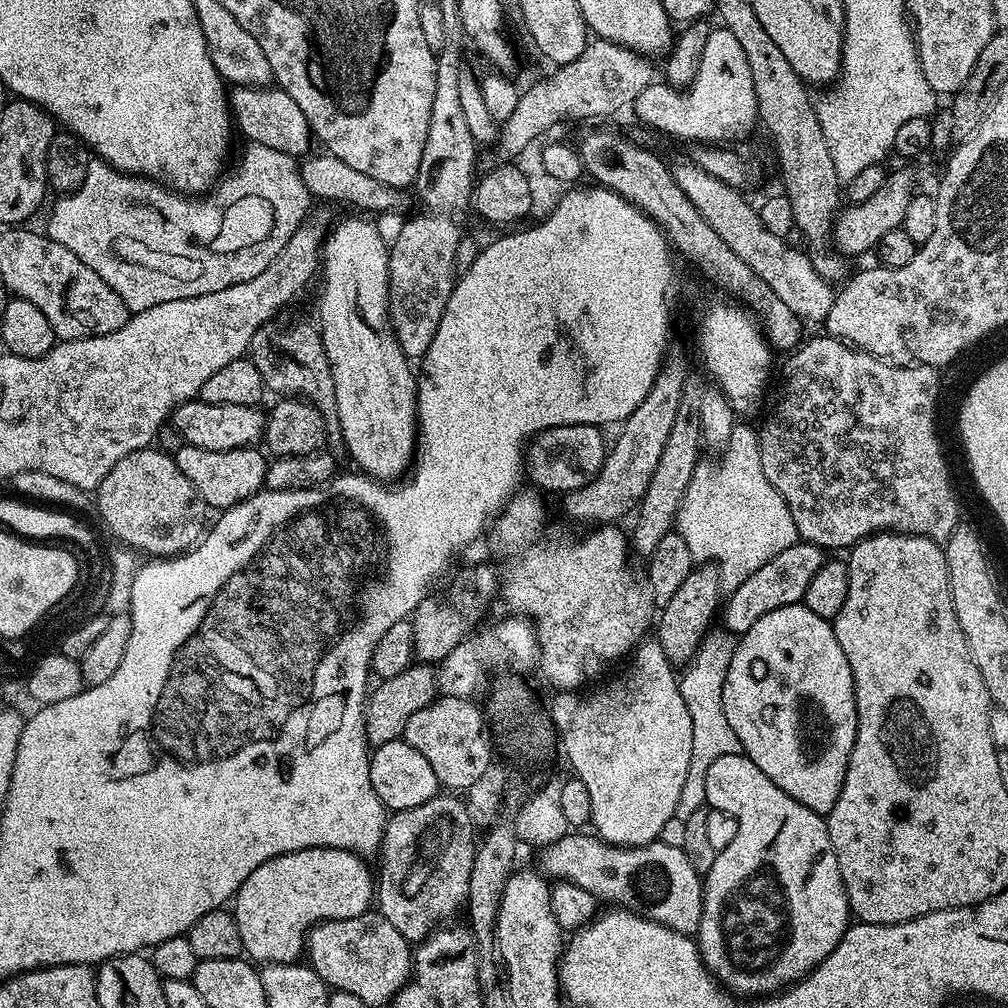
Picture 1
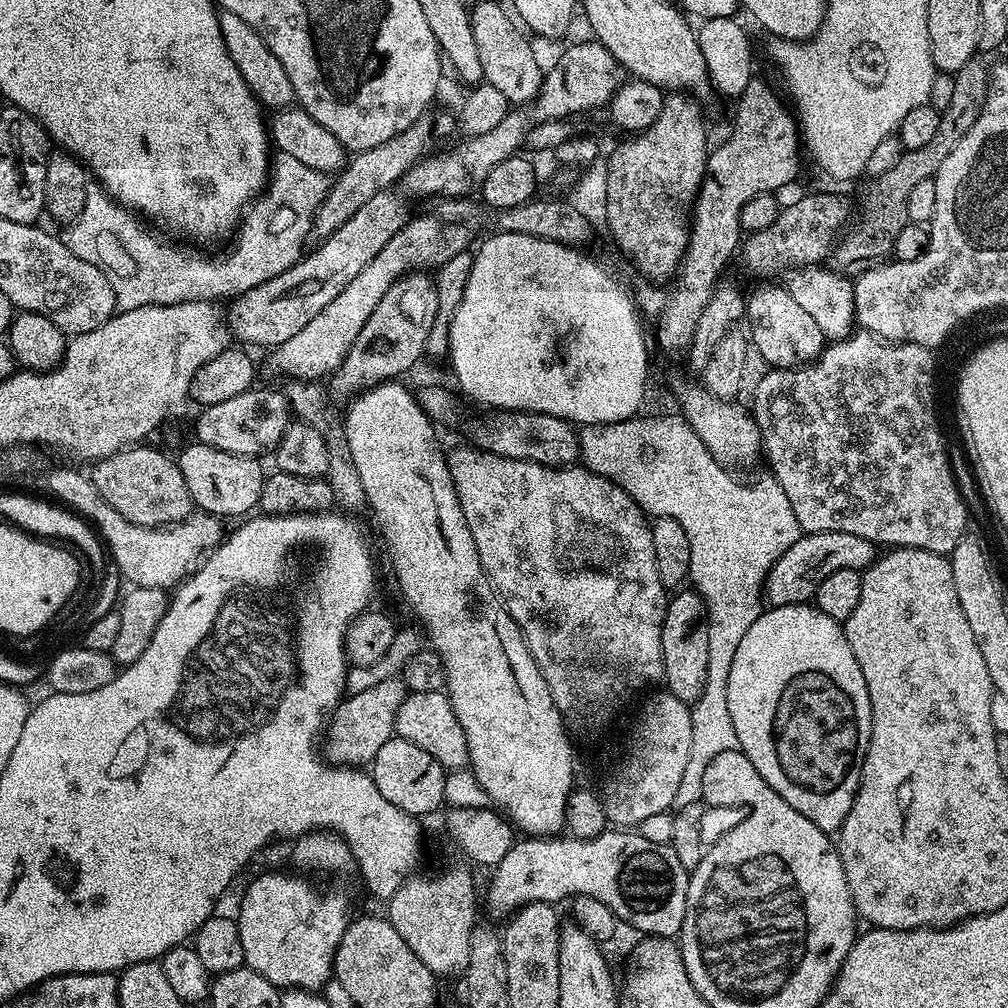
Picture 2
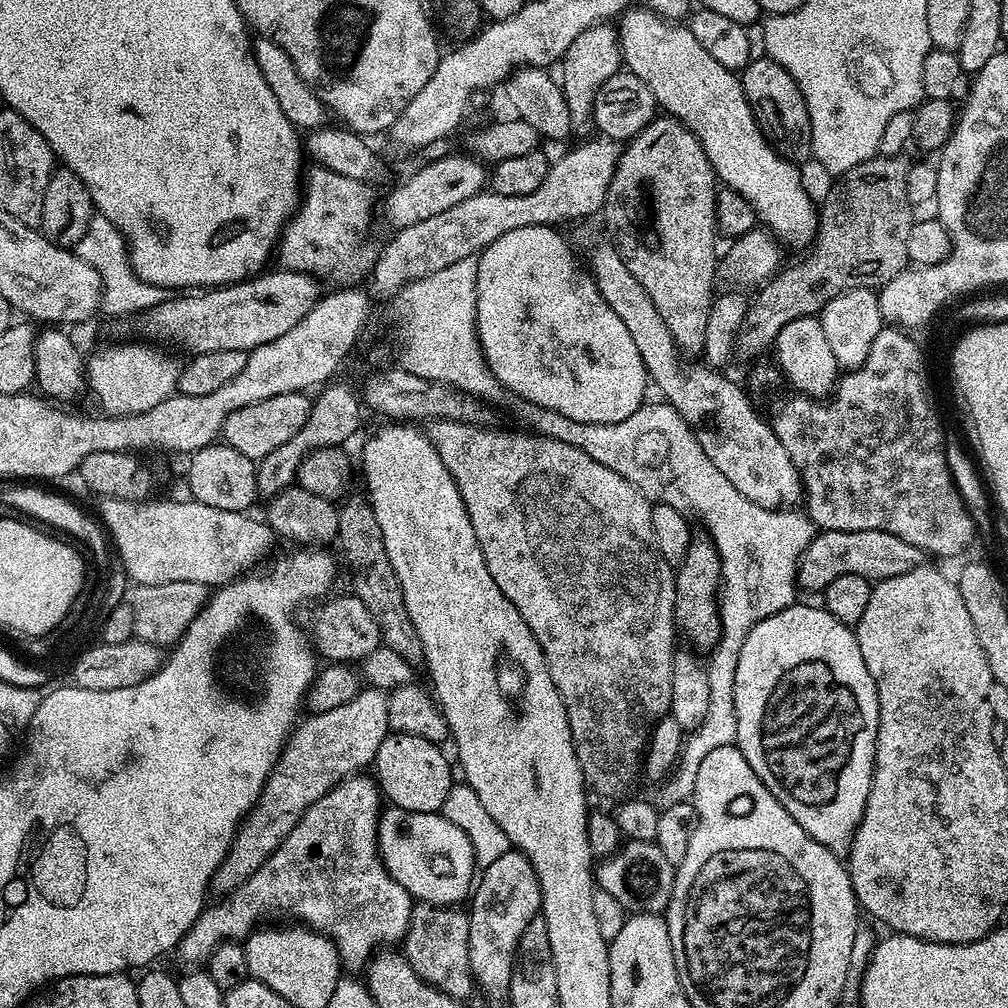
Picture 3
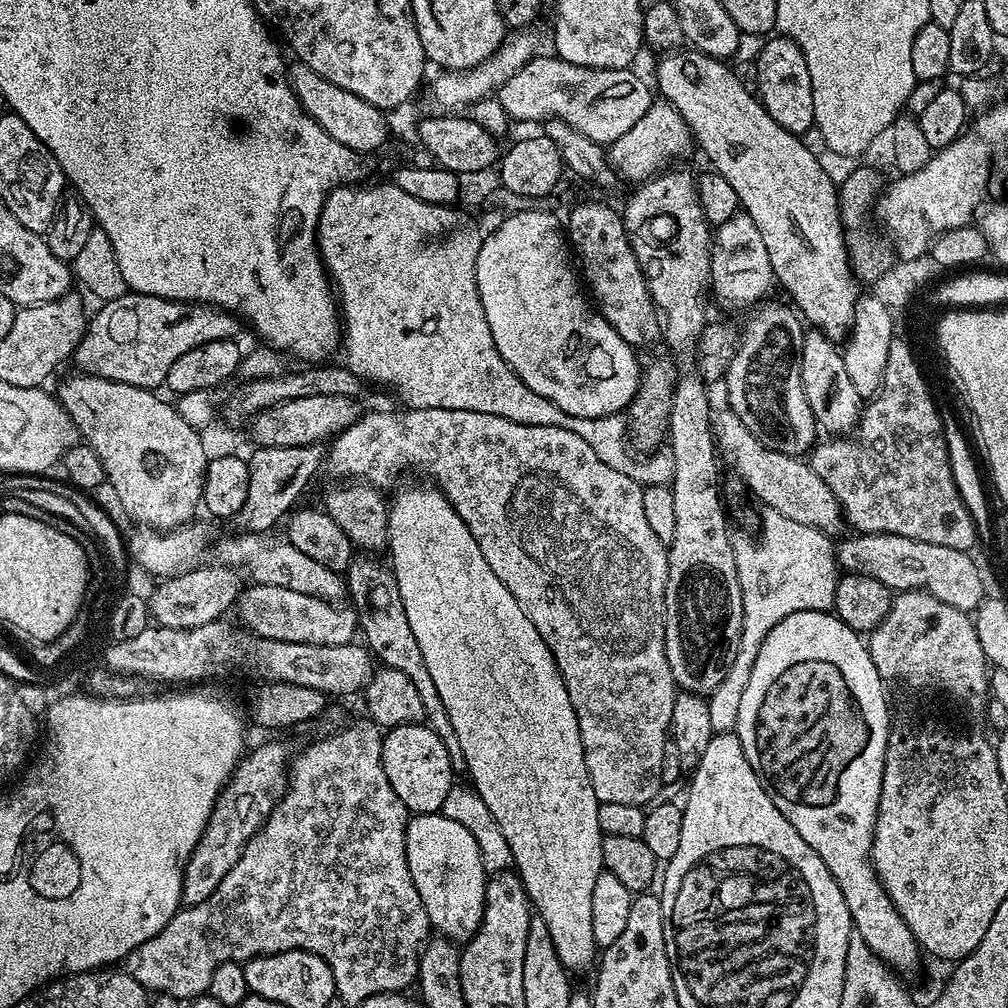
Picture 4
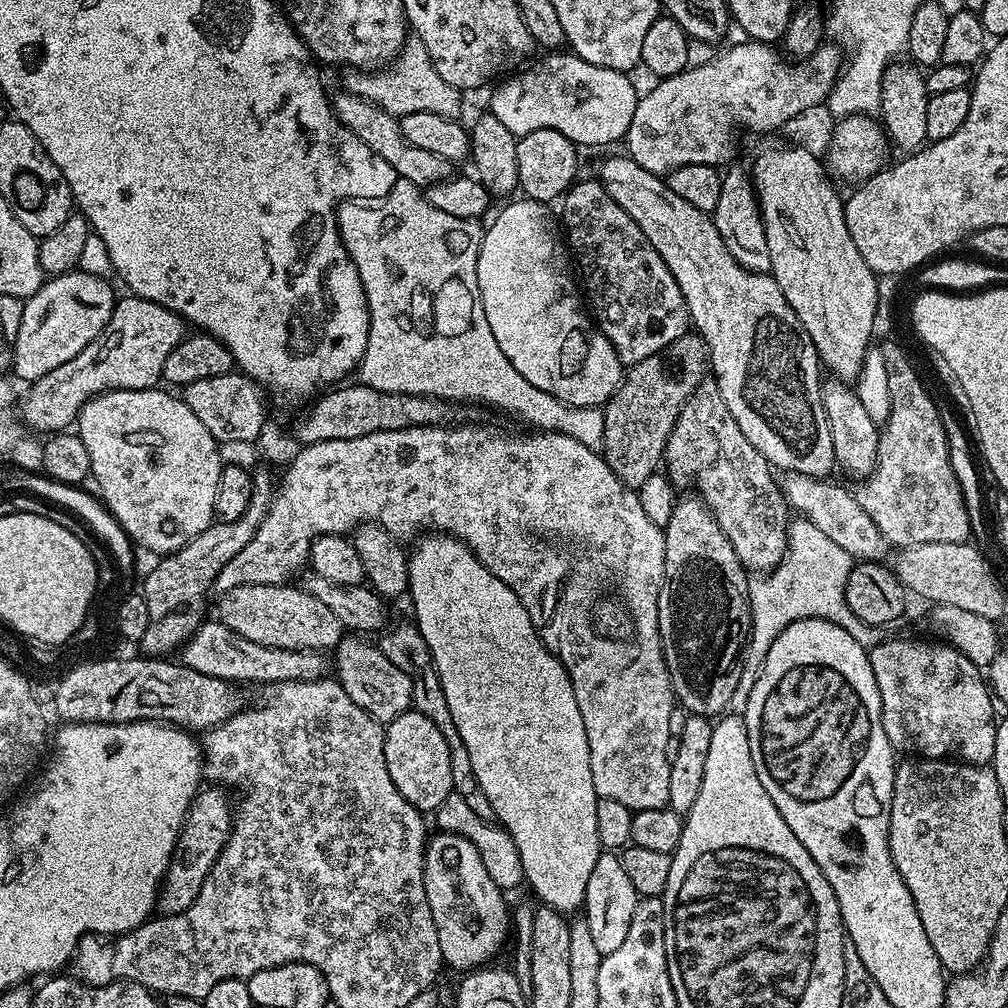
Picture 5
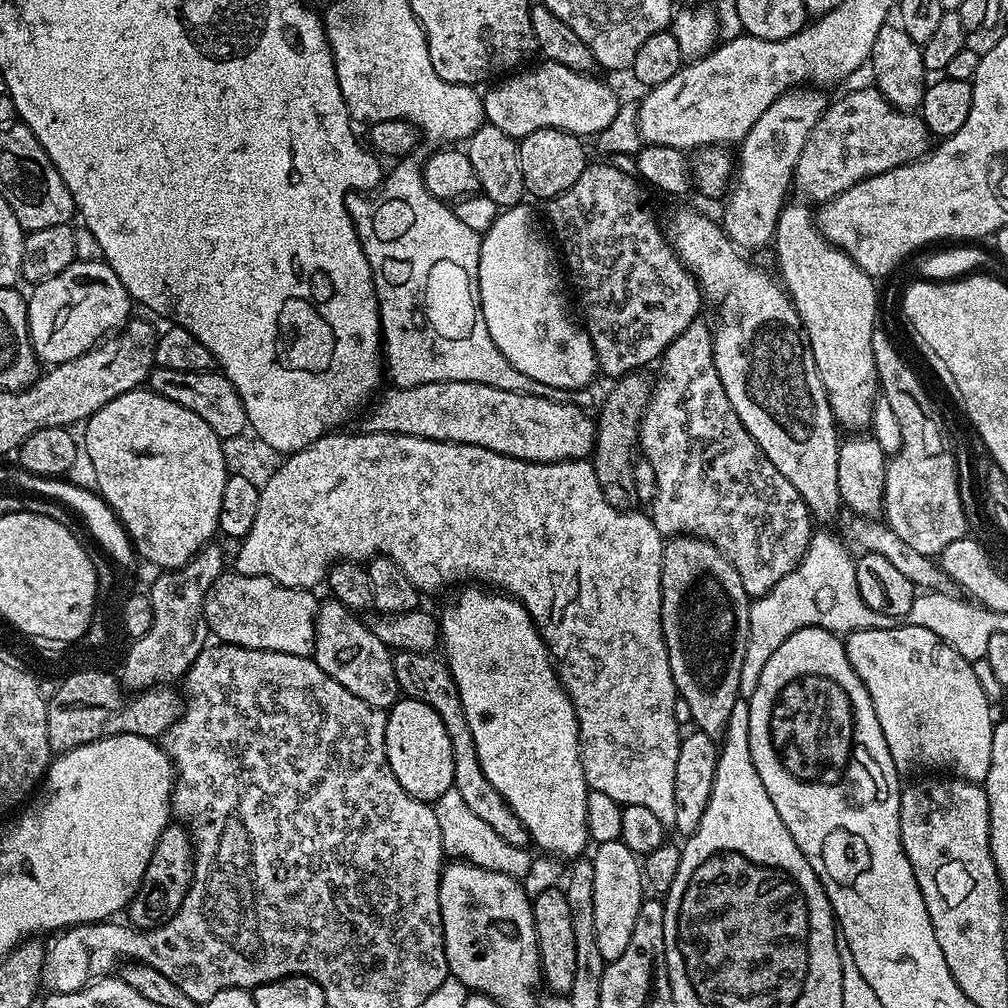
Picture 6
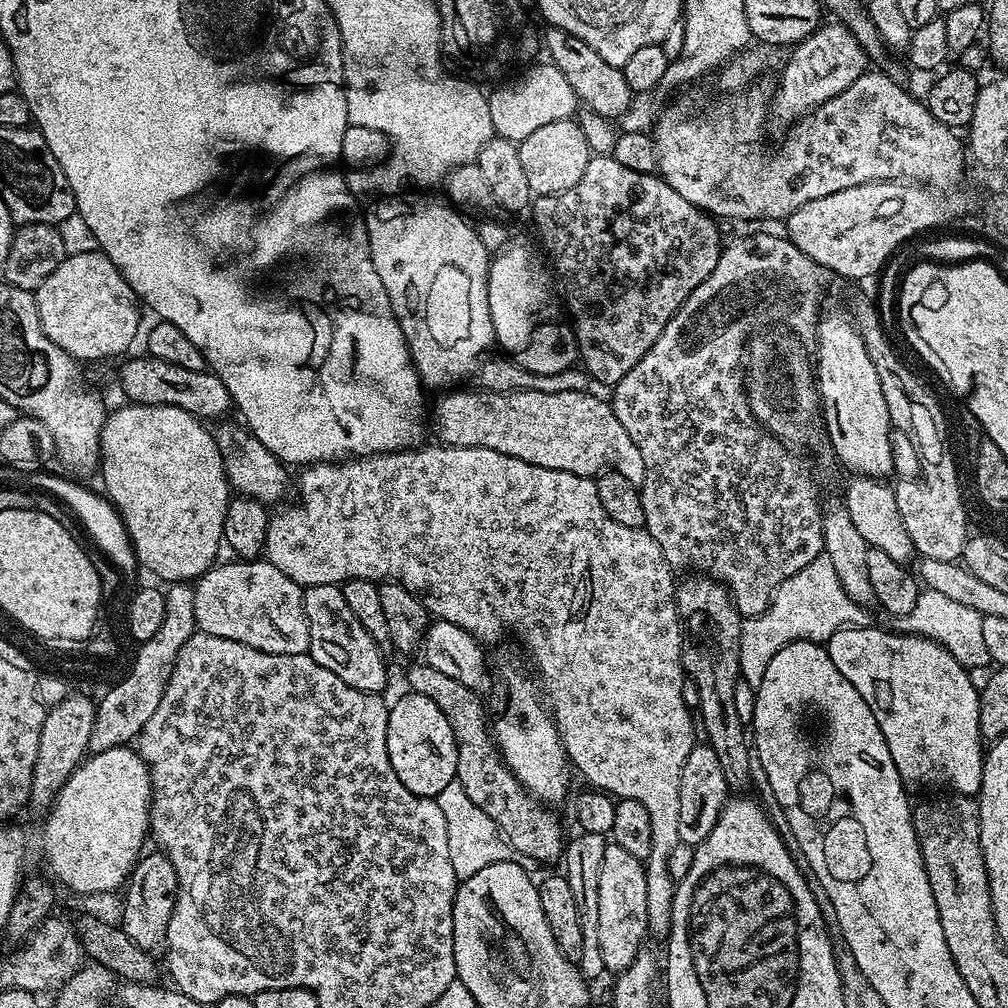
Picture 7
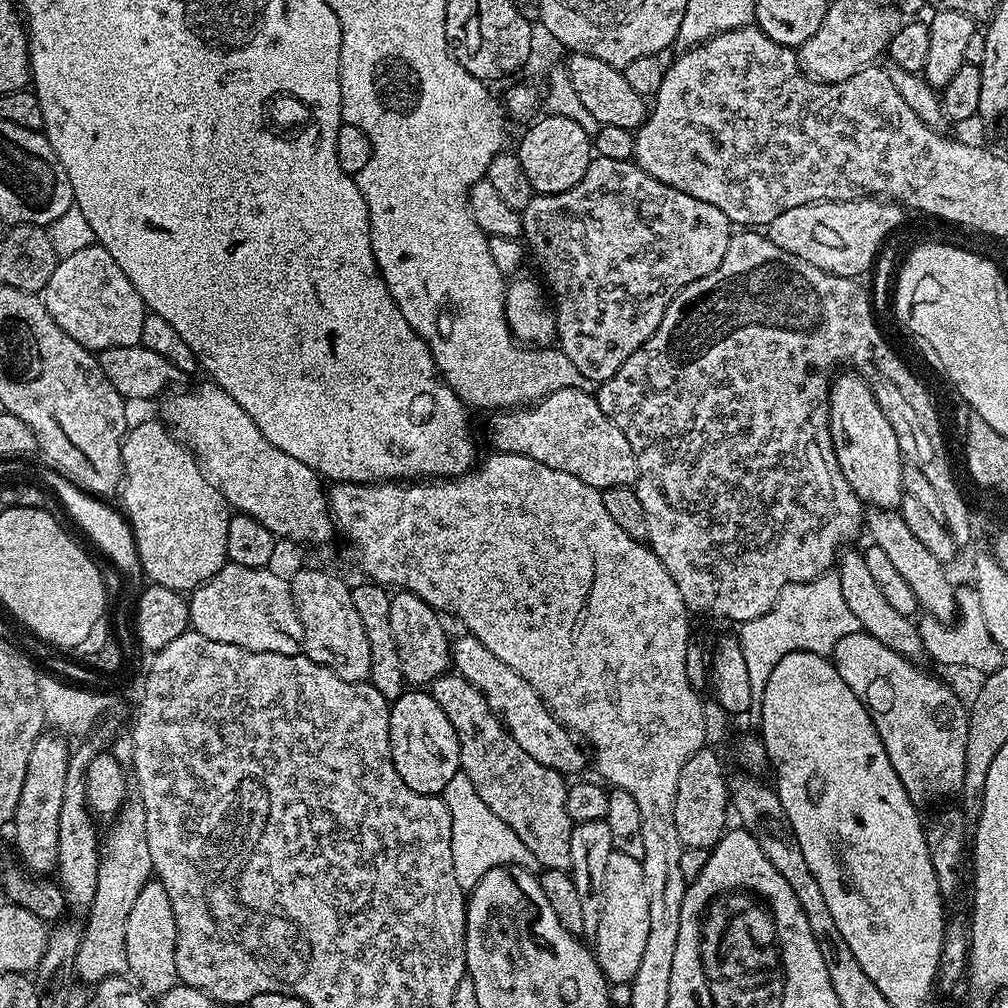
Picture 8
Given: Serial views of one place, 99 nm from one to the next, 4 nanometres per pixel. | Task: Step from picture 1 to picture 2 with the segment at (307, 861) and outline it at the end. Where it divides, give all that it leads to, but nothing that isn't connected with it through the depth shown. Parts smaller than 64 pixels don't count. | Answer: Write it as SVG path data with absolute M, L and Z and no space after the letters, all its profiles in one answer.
M264 872L248 884L240 900L240 916L236 925L242 938L242 954L247 967L252 968L266 982L281 990L316 992L334 976L336 951L342 934L348 929L348 896L344 892L319 892L303 875L291 876L288 872Z

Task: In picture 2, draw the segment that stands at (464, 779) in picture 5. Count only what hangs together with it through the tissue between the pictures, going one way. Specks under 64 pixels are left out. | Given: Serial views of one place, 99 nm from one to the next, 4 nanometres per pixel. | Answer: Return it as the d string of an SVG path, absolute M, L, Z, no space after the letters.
M289 379L286 386L283 385L282 391L284 397L288 399L293 413L303 423L314 426L318 434L322 434L322 442L326 442L330 466L326 477L328 485L332 488L333 501L341 509L356 510L352 508L368 508L368 499L366 490L362 490L362 478L358 474L358 466L354 466L354 454L350 454L350 442L346 442L346 430L341 413L336 410L333 401L330 399L330 393L323 383L313 382L311 380Z

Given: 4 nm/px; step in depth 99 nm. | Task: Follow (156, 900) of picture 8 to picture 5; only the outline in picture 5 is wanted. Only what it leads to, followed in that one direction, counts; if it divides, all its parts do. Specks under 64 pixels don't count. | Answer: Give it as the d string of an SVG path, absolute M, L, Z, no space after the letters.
M208 787L196 793L191 807L188 808L188 817L184 819L180 841L176 843L176 854L172 857L168 873L164 875L163 884L160 885L158 908L163 915L173 916L184 912L200 897L202 886L232 833L233 801L232 804L228 801L228 796L224 793L227 791L223 787Z

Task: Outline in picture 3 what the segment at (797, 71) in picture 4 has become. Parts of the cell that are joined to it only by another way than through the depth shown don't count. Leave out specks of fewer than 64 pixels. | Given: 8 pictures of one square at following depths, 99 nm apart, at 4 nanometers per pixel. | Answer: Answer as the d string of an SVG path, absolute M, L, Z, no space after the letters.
M766 54L757 55L739 73L742 90L752 107L752 113L764 130L764 135L784 156L793 162L812 156L812 131L810 130L810 110L806 108L806 98L794 80L778 62Z

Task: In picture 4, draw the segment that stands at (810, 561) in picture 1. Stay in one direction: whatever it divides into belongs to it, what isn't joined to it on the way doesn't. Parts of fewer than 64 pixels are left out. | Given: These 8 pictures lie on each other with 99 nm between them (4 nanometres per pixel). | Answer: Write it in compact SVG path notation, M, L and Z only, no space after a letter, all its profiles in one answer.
M861 532L851 535L845 535L845 540L836 544L836 562L845 573L861 572L878 578L878 582L897 593L928 592L948 606L974 613L972 604L976 604L977 596L980 596L982 569L971 560L973 557L969 553L950 550L950 546L934 546L934 542L902 538L898 534Z

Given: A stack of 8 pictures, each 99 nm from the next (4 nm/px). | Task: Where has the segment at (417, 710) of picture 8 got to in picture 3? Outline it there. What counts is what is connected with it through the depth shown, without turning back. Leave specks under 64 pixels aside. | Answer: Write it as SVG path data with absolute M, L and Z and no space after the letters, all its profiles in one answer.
M392 732L378 746L374 761L374 779L389 805L411 812L440 812L452 788L450 760L444 757L445 749L426 738L414 734Z

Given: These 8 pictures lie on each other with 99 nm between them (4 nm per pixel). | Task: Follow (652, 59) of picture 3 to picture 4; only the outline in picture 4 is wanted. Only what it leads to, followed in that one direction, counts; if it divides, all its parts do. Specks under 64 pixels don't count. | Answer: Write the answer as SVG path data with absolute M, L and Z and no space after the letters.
M677 50L659 57L656 84L664 95L661 97L675 105L682 114L693 137L699 145L702 144L708 155L712 163L709 165L715 172L722 174L726 182L730 182L734 194L738 194L740 199L740 208L750 218L754 218L754 226L758 226L758 234L762 234L762 242L766 245L766 254L770 254L775 283L781 284L792 295L791 303L815 331L823 332L831 340L843 341L852 328L856 304L862 291L848 259L848 243L844 241L844 224L840 220L837 181L828 177L819 158L803 144L805 141L801 137L795 136L789 128L783 128L777 120L770 118L753 89L749 85L748 89L724 65L727 63L723 59L695 50L684 51Z

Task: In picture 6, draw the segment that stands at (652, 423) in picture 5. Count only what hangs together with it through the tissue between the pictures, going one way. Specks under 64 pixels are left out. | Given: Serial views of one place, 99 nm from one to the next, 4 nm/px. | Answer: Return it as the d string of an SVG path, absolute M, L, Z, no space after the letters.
M637 370L619 377L600 408L600 416L595 417L596 447L592 450L590 463L598 477L598 486L602 486L606 502L623 512L633 511L640 504L634 470L638 459L640 420L652 396L654 383L653 377L648 377L648 374L647 371Z

